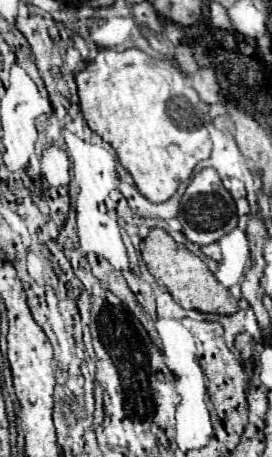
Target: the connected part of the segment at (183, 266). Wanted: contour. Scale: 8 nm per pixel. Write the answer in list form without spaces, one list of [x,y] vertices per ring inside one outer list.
[[[152,228],[150,234],[144,238],[142,258],[148,266],[150,274],[156,278],[160,286],[166,286],[172,298],[186,310],[200,310],[200,312],[214,312],[214,314],[234,314],[238,310],[238,302],[230,296],[230,292],[214,278],[208,266],[182,244],[178,244],[168,232],[162,228]]]

